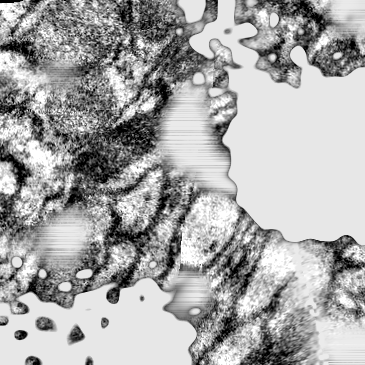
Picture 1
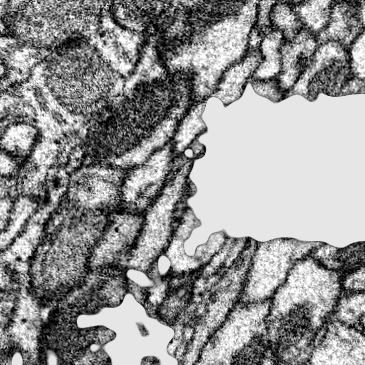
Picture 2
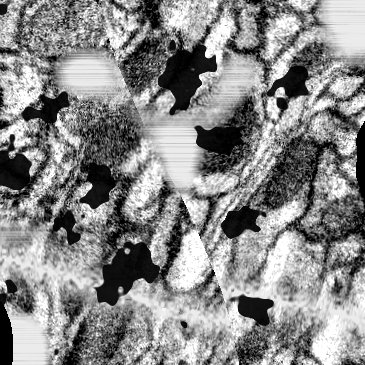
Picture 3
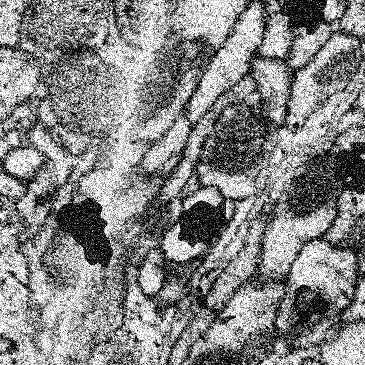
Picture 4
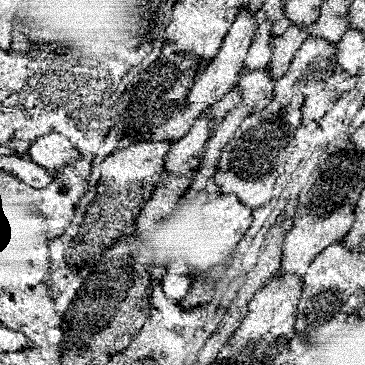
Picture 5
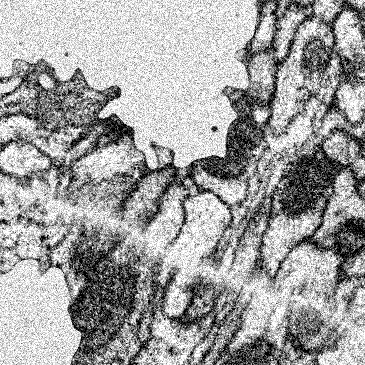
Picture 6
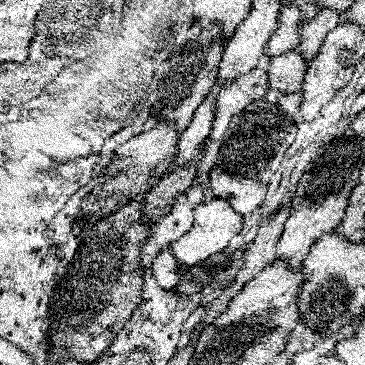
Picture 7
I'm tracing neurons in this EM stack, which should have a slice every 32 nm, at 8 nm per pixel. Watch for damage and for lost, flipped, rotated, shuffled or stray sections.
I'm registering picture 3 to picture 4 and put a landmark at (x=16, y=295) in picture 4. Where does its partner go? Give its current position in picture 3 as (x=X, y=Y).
(x=41, y=315)

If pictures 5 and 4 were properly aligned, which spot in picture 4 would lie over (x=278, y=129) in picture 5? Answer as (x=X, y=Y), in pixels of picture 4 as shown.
(x=263, y=120)

